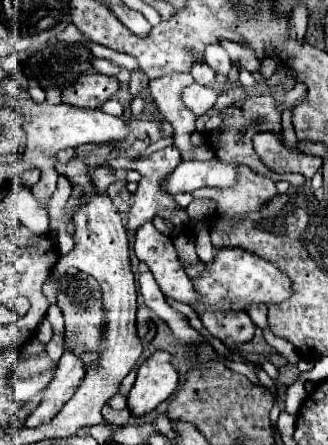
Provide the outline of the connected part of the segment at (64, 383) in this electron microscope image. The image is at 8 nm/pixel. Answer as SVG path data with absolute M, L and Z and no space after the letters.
M66 349L58 361L54 379L44 391L40 407L26 419L26 427L38 427L56 417L62 405L66 405L66 401L70 401L70 397L76 393L84 373L84 361L80 359L80 355Z

